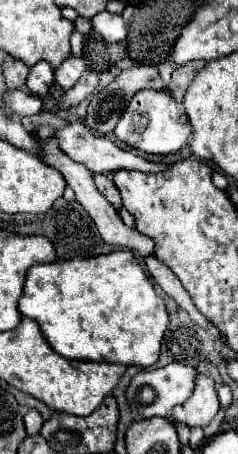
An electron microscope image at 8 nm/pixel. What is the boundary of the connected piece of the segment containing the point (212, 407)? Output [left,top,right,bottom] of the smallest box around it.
[173,373,219,427]

